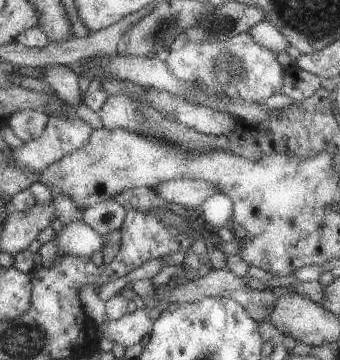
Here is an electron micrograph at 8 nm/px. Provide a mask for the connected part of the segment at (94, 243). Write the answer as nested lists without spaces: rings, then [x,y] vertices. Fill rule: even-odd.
[[[72,220],[55,234],[55,242],[57,243],[56,256],[90,257],[94,252],[100,251],[101,237],[85,223]]]

